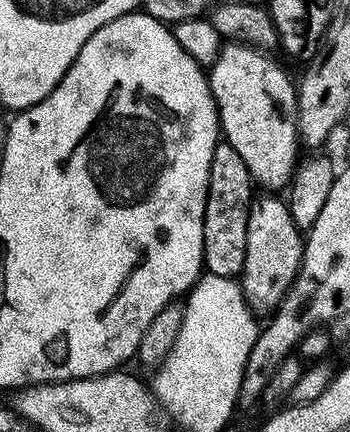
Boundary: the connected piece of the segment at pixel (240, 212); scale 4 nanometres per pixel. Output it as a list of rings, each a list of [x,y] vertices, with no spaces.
[[[217,143],[210,159],[208,198],[204,212],[204,269],[214,275],[239,278],[246,263],[246,231],[254,200],[254,182],[242,155],[227,143]]]

